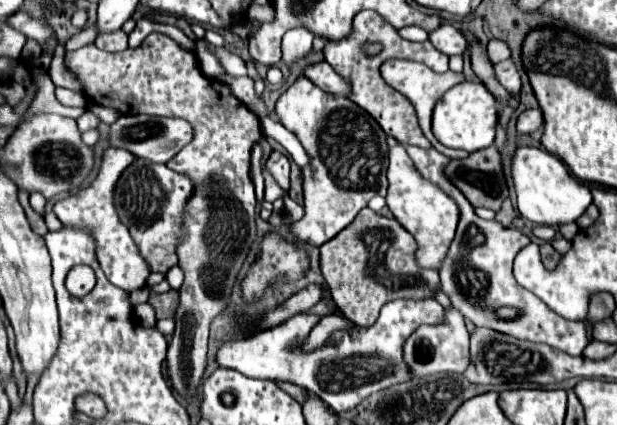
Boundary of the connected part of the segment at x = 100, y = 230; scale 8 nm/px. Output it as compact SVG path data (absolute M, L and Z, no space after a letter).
M107 148L103 152L101 158L101 166L99 166L99 174L97 178L87 186L81 188L75 194L69 194L67 198L59 200L53 208L53 212L57 214L57 218L63 224L71 224L71 226L83 226L87 230L91 230L91 234L95 234L97 240L97 260L105 272L105 276L109 278L111 284L123 288L125 292L135 292L141 290L147 284L147 278L151 274L149 264L145 262L145 258L139 252L139 246L133 242L127 226L119 220L117 208L115 208L115 186L117 180L121 178L123 170L135 160L135 156L127 150L119 150L119 148Z

